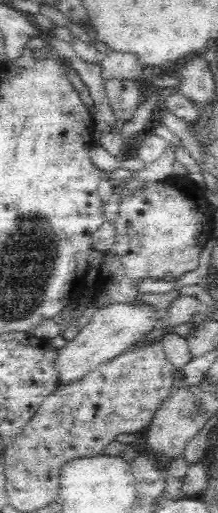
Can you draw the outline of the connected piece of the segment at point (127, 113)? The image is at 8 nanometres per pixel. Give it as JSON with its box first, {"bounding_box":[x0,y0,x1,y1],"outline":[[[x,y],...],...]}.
{"bounding_box":[104,80,142,122],"outline":[[[109,80],[105,82],[104,89],[114,120],[133,122],[137,109],[142,104],[139,87],[133,80]]]}

